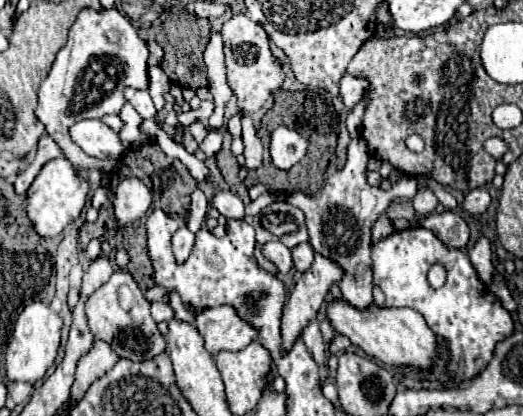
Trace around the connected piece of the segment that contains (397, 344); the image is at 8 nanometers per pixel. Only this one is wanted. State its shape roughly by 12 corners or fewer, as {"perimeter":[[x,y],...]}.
{"perimeter":[[411,308],[327,316],[367,356],[431,372],[437,334]]}

